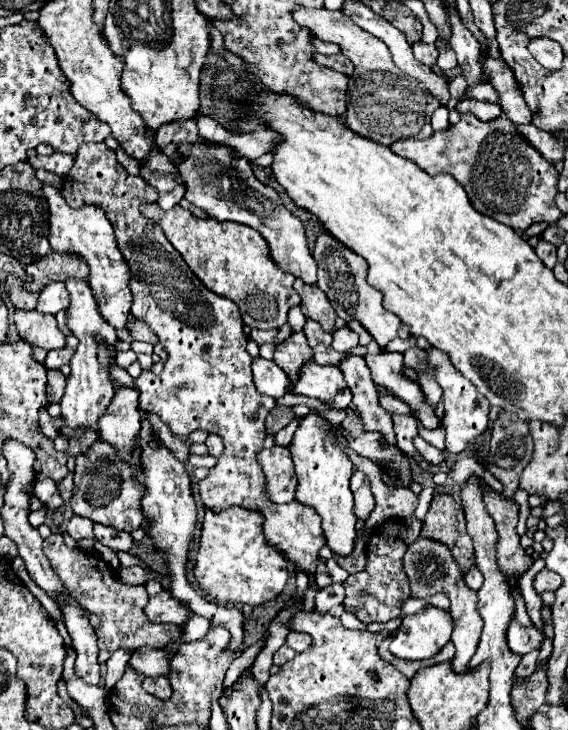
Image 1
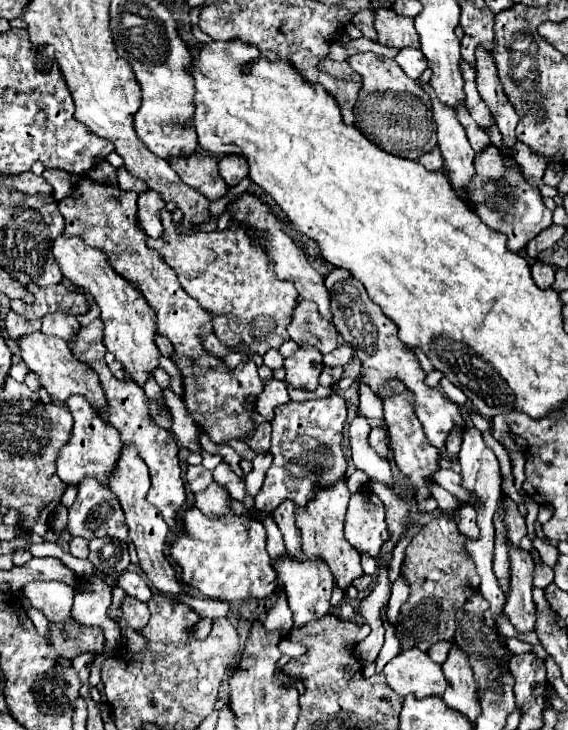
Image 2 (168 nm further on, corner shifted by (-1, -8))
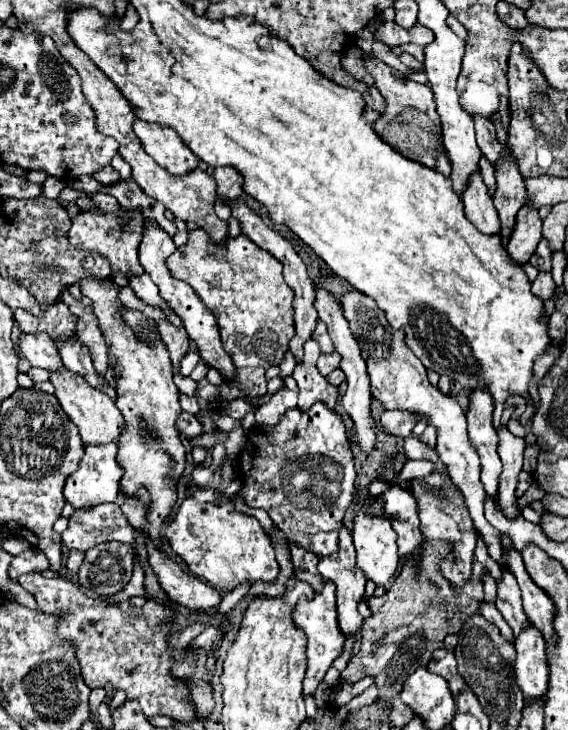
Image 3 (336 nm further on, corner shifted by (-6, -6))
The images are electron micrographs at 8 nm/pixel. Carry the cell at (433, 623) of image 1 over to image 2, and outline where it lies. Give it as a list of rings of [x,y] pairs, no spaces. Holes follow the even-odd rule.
[[[415,648],[395,656],[383,672],[387,684],[399,696],[413,694],[419,700],[427,696],[443,696],[447,686],[441,666],[435,664],[427,652],[419,652]]]

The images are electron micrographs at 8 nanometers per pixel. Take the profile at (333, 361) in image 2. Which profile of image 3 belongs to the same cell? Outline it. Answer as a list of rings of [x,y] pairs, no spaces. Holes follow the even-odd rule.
[[[332,352],[332,354],[322,354],[318,358],[318,370],[322,376],[328,376],[332,370],[336,370],[340,366],[340,354]]]

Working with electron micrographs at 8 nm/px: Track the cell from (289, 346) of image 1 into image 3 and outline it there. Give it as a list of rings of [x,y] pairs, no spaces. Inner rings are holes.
[[[310,338],[304,344],[304,356],[302,362],[296,366],[296,370],[292,372],[294,380],[298,382],[298,408],[300,410],[308,410],[314,402],[322,400],[326,402],[330,408],[336,406],[338,400],[338,388],[328,384],[324,376],[320,376],[318,372],[318,356],[320,356],[320,348],[318,344]]]

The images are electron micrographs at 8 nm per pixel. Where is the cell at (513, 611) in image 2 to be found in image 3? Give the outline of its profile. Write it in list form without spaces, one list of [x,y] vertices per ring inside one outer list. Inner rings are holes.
[[[528,622],[524,634],[514,640],[514,646],[518,652],[514,672],[516,682],[524,692],[524,702],[544,698],[548,690],[548,660],[544,658],[546,642],[542,632]]]

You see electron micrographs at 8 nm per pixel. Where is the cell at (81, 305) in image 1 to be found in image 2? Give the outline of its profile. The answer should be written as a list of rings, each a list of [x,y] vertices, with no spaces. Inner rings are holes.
[[[71,396],[71,400],[67,400],[67,408],[71,410],[75,424],[73,424],[73,436],[69,444],[63,446],[63,452],[57,460],[57,476],[67,486],[79,486],[85,478],[95,478],[101,486],[107,486],[123,448],[119,432],[107,426],[105,420],[99,416],[99,412],[95,412],[95,408],[91,408],[85,400],[81,400],[81,396]]]

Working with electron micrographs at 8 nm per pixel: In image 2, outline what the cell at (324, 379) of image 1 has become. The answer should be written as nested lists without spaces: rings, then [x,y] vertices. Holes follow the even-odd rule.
[[[337,392],[321,400],[287,402],[285,406],[275,408],[269,448],[273,462],[259,494],[253,498],[259,512],[275,512],[283,500],[291,500],[295,506],[305,506],[315,498],[317,488],[331,488],[345,476],[347,460],[341,450],[345,418],[347,406]]]

